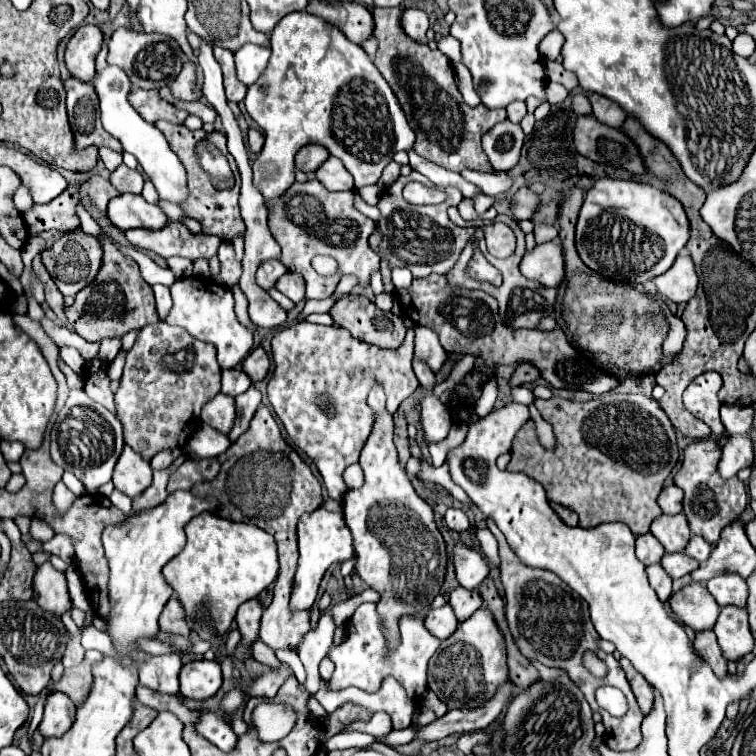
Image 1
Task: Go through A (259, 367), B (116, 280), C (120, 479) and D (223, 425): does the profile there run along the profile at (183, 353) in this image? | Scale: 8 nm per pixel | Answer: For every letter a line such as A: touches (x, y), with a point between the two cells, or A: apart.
A: apart
B: touches (149, 324)
C: touches (136, 452)
D: touches (204, 405)

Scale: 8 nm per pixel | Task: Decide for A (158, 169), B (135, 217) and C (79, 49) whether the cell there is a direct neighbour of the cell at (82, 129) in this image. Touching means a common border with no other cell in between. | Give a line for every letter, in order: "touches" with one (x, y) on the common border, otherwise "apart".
A: touches (101, 121)
B: apart
C: touches (80, 79)

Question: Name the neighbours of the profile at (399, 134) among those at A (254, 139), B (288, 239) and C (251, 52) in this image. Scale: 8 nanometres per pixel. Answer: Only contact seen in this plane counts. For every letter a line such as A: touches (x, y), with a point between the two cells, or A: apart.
A: touches (264, 140)
B: touches (282, 195)
C: touches (263, 70)

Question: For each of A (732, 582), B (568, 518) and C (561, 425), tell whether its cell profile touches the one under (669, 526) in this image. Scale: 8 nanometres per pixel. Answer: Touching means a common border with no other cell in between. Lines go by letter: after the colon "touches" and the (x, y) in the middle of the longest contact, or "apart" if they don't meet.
A: apart
B: apart
C: touches (652, 521)

